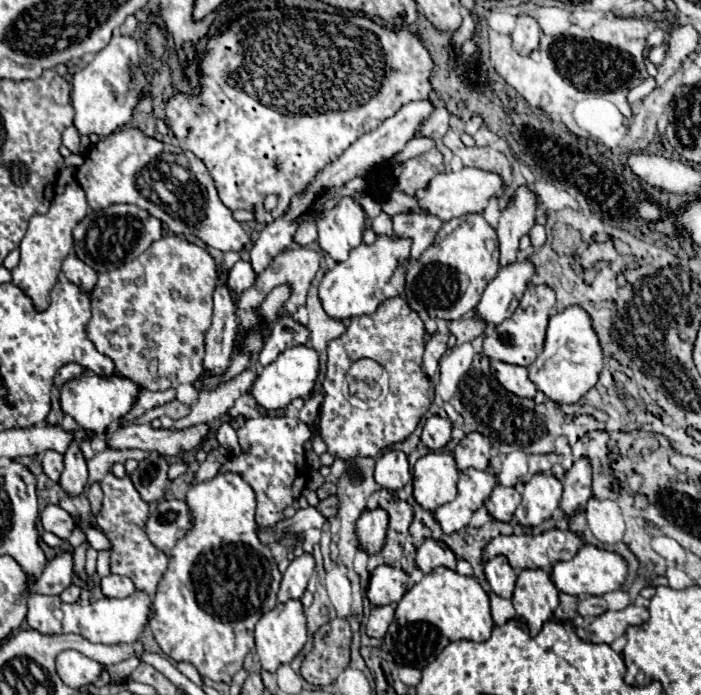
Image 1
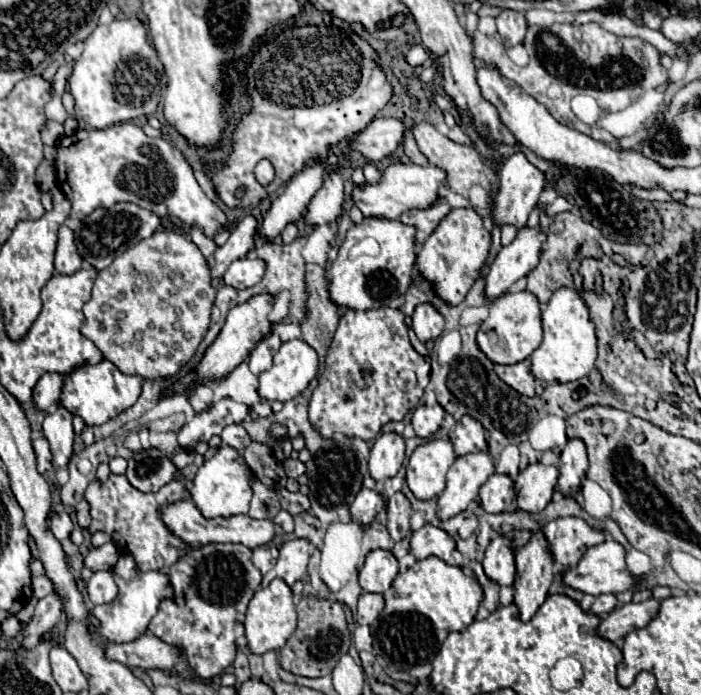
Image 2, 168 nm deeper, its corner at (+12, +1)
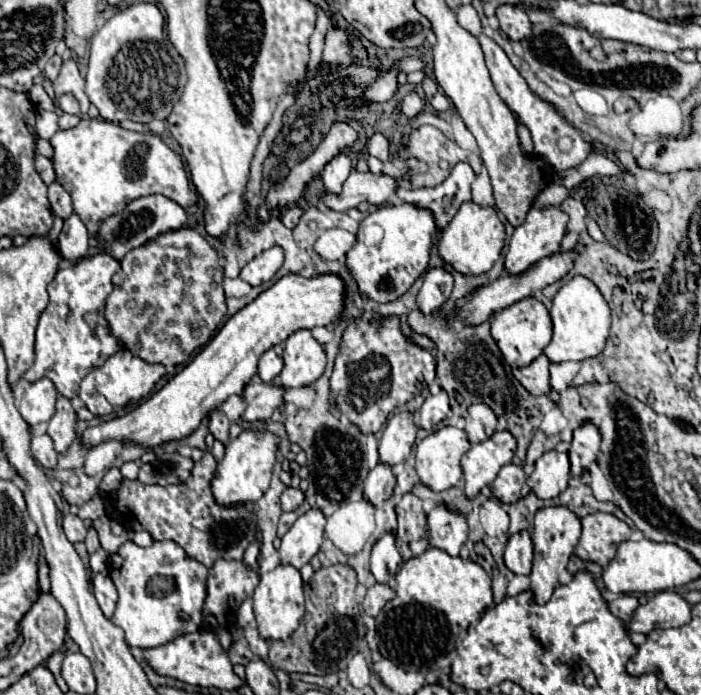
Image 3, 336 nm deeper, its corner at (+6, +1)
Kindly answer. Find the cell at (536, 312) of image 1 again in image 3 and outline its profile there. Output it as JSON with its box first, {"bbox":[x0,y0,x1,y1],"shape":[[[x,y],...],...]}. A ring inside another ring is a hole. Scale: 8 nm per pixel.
{"bbox":[492,297,552,367],"shape":[[[526,297],[502,311],[498,311],[492,317],[492,337],[498,343],[504,361],[510,367],[526,367],[530,365],[538,355],[542,355],[544,347],[552,339],[552,319],[548,315],[548,309],[536,299],[536,297]]]}

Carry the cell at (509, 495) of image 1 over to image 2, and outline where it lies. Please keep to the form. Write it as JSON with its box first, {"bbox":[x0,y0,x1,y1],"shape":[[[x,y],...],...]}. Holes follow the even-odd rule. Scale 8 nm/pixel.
{"bbox":[480,473,516,513],"shape":[[[494,473],[480,487],[480,505],[488,513],[504,513],[510,507],[510,501],[514,501],[514,497],[516,497],[514,483],[510,481],[508,475]],[[510,491],[512,491],[512,499],[510,499]]]}

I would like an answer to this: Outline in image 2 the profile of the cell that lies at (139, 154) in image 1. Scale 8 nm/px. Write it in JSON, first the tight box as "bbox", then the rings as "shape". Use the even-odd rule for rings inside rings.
{"bbox":[56,121,228,237],"shape":[[[130,121],[116,123],[108,129],[78,129],[74,135],[62,137],[56,151],[58,187],[66,189],[68,199],[72,189],[72,217],[76,219],[90,215],[98,207],[108,209],[128,201],[160,215],[160,219],[176,217],[190,221],[190,225],[198,227],[206,237],[214,237],[228,225],[228,217],[206,197],[182,153],[166,139],[148,137],[142,127]]]}

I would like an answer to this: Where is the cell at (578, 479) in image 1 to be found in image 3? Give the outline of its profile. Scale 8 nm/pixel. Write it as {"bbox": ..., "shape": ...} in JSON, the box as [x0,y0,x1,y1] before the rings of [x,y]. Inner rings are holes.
{"bbox":[568,423,600,475],"shape":[[[584,423],[574,431],[572,445],[568,449],[572,475],[582,475],[582,471],[598,457],[600,451],[600,431],[594,423]]]}

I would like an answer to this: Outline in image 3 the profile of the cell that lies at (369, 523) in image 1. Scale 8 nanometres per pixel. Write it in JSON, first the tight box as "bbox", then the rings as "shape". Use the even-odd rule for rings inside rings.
{"bbox":[364,463,396,505],"shape":[[[378,463],[374,469],[370,469],[366,483],[364,483],[364,495],[372,505],[382,505],[386,499],[392,497],[396,485],[396,477],[392,473],[392,467],[388,463]]]}

